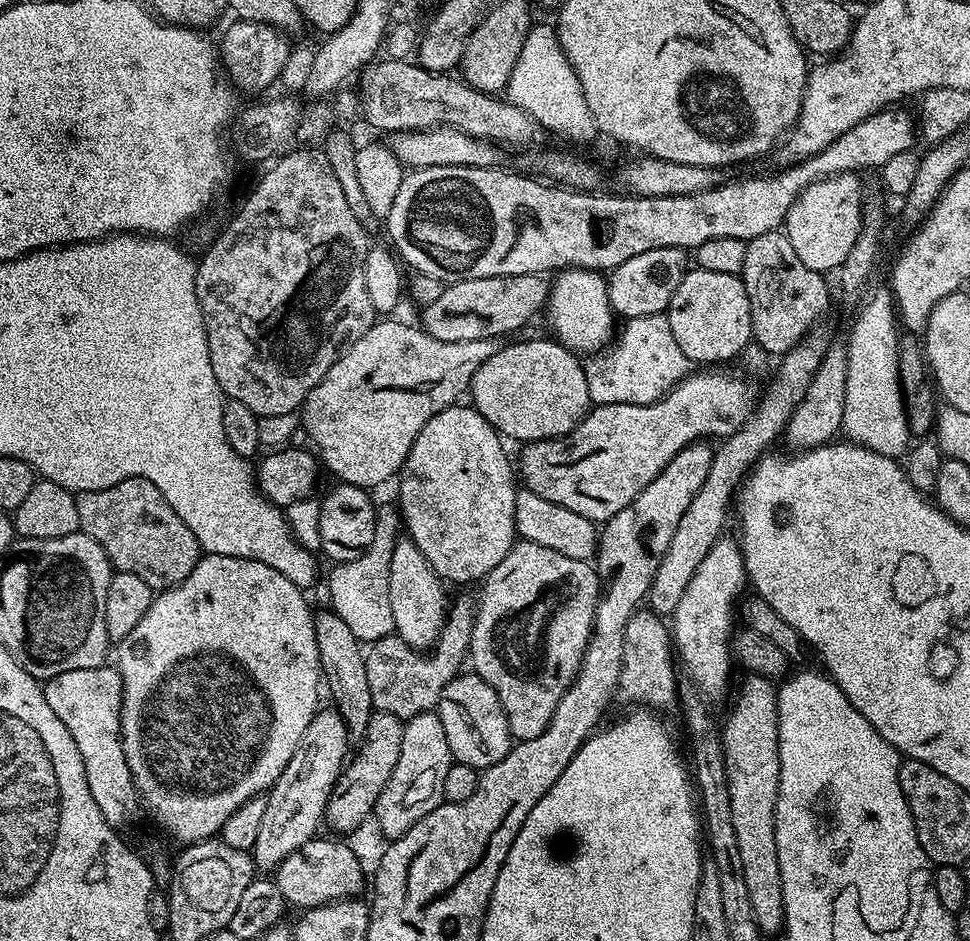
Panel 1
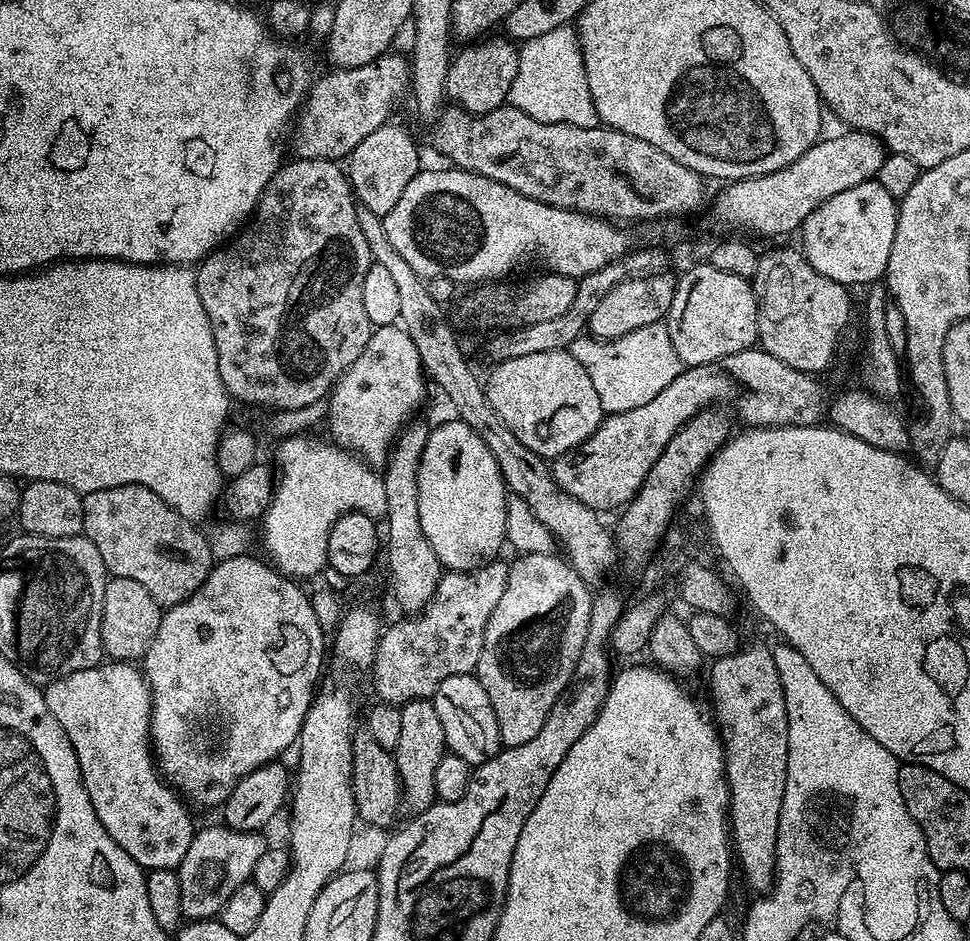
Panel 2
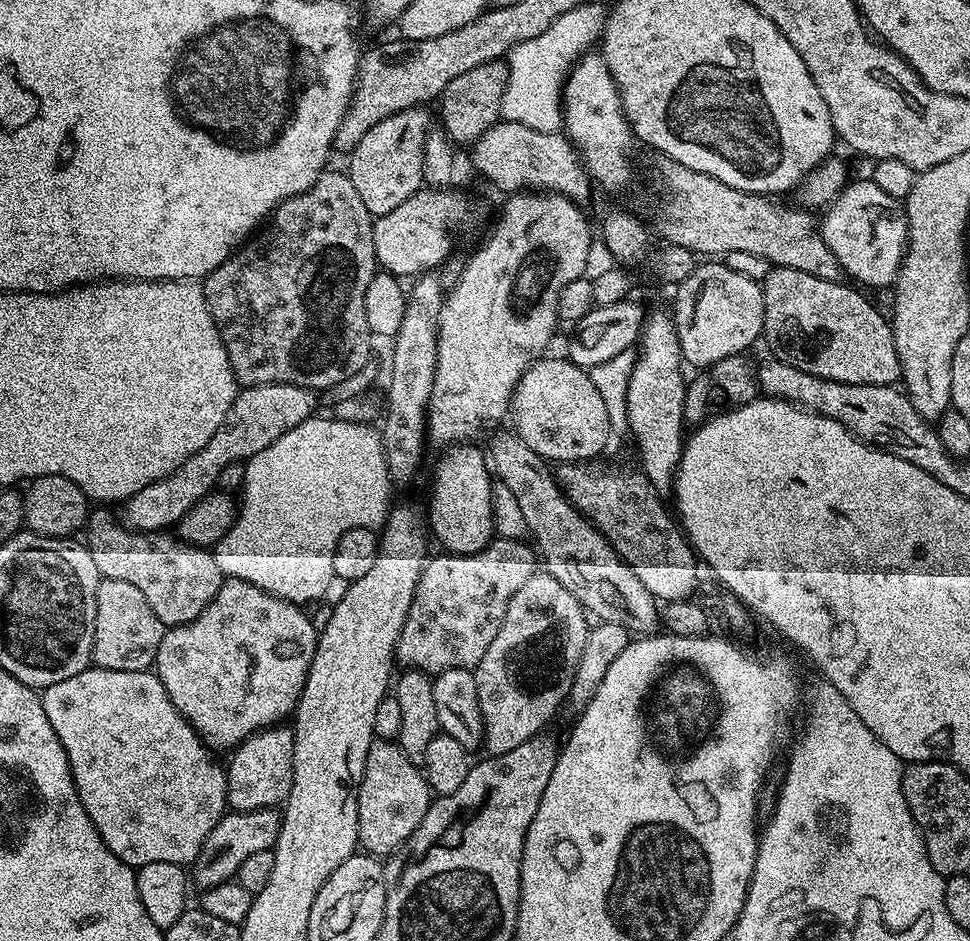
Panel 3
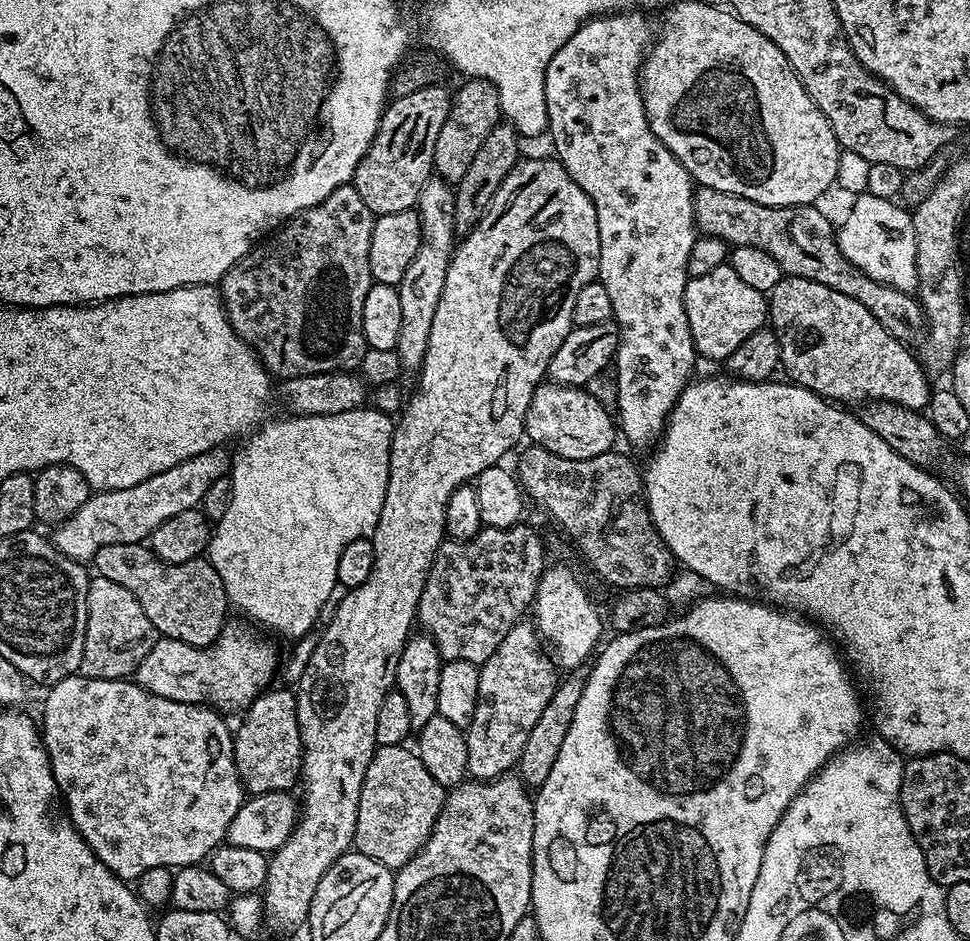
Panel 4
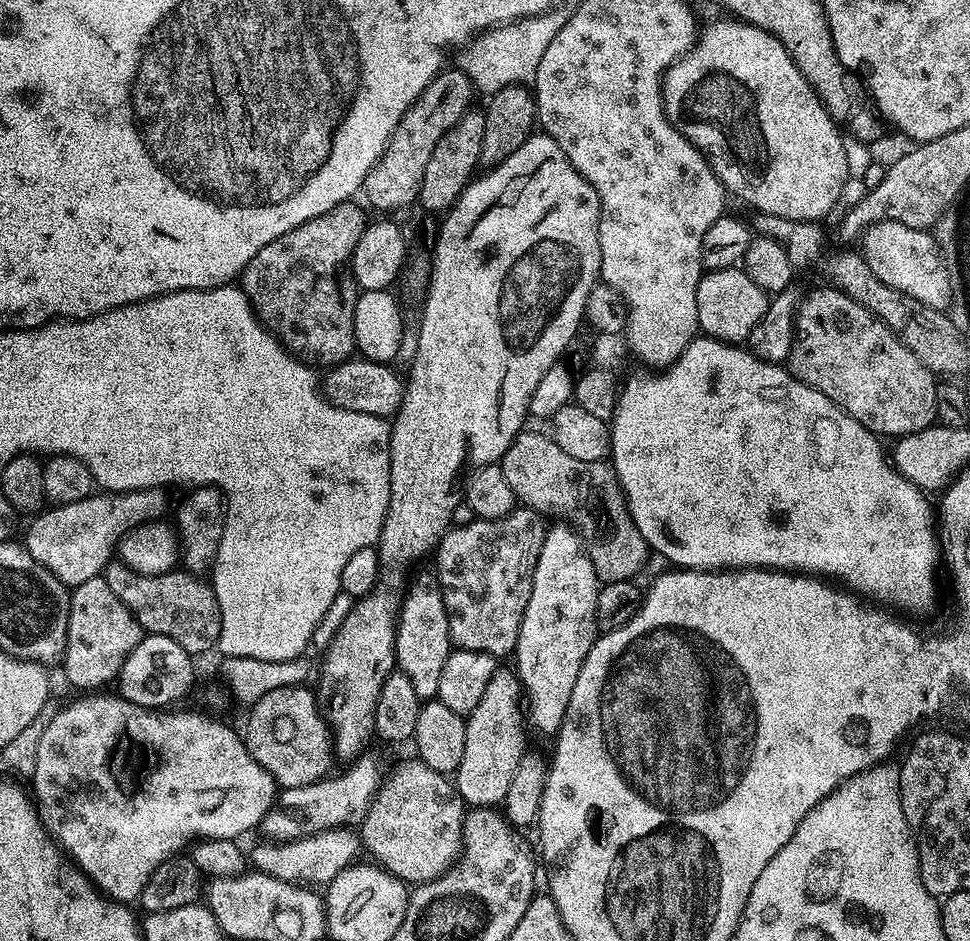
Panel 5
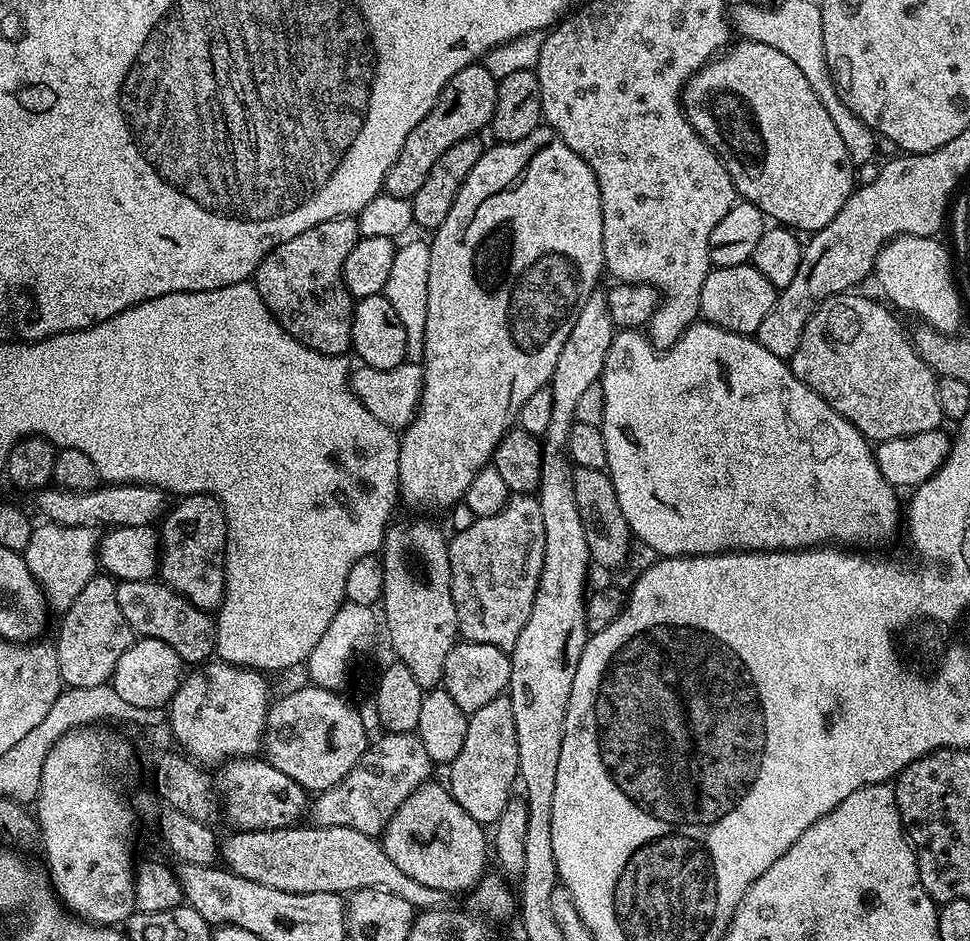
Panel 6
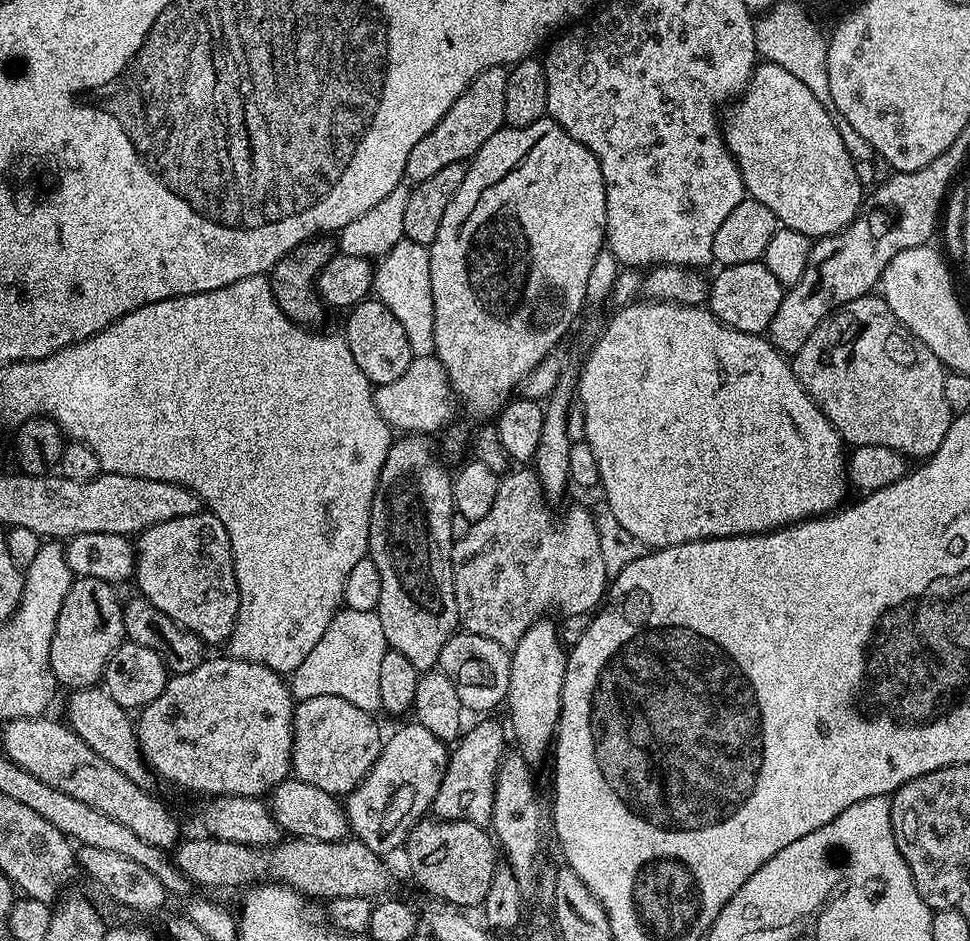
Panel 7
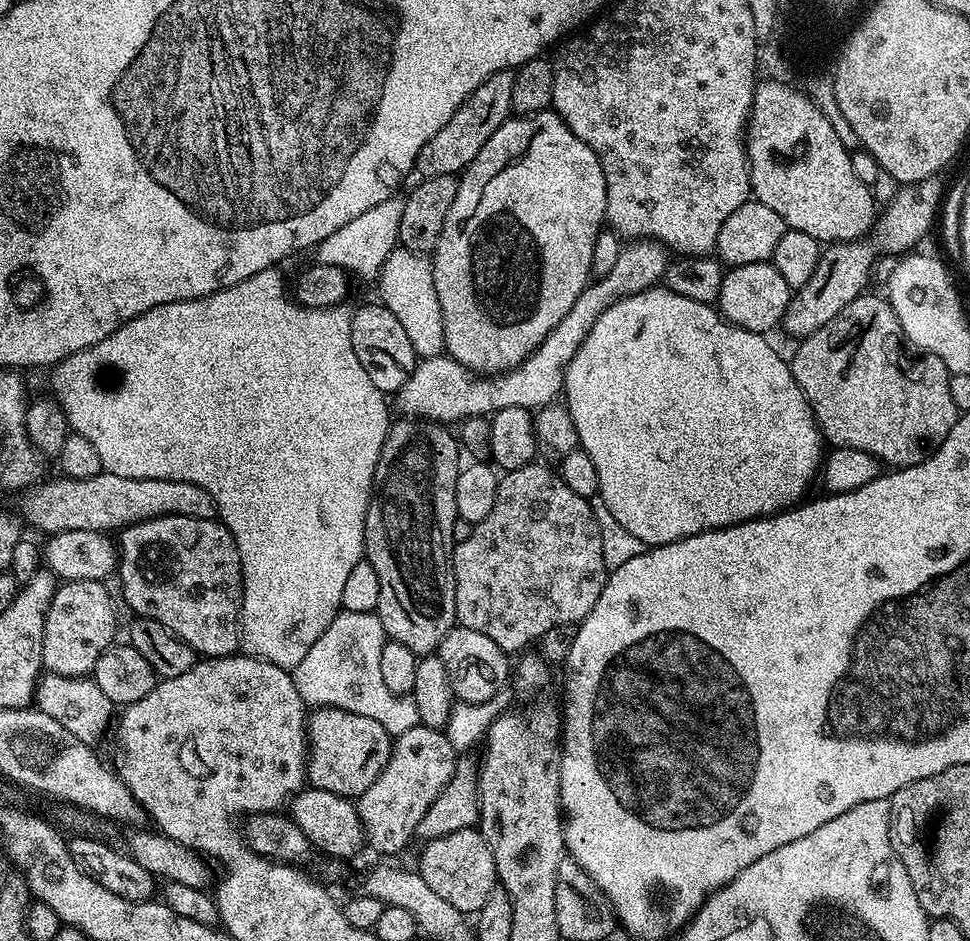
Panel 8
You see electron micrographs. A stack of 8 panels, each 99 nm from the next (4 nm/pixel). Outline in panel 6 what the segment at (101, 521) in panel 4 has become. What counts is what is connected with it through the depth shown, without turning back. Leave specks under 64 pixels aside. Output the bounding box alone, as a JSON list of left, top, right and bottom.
[22,522,98,614]

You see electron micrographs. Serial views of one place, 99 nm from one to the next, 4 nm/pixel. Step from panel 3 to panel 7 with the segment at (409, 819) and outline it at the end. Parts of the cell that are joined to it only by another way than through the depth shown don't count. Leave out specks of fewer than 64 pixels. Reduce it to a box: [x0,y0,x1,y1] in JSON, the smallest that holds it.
[407,819,498,910]

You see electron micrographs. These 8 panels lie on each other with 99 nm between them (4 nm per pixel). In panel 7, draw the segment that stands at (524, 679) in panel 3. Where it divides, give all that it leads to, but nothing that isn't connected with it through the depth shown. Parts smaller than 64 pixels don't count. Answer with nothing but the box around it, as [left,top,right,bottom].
[431,718,506,826]

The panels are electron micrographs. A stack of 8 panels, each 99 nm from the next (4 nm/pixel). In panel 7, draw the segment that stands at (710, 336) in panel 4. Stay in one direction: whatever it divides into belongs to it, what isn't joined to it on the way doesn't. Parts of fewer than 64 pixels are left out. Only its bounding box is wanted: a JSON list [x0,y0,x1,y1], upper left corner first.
[707,262,785,333]

